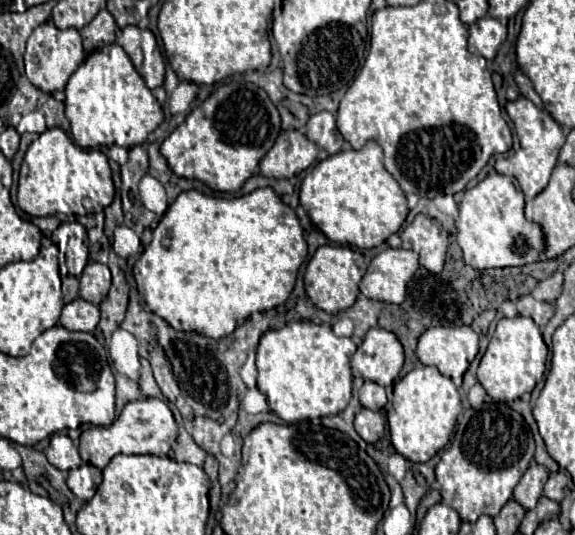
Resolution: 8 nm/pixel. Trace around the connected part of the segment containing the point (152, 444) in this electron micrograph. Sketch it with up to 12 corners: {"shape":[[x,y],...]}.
{"shape":[[158,398],[128,402],[110,426],[79,438],[85,463],[166,456],[178,424]]}

